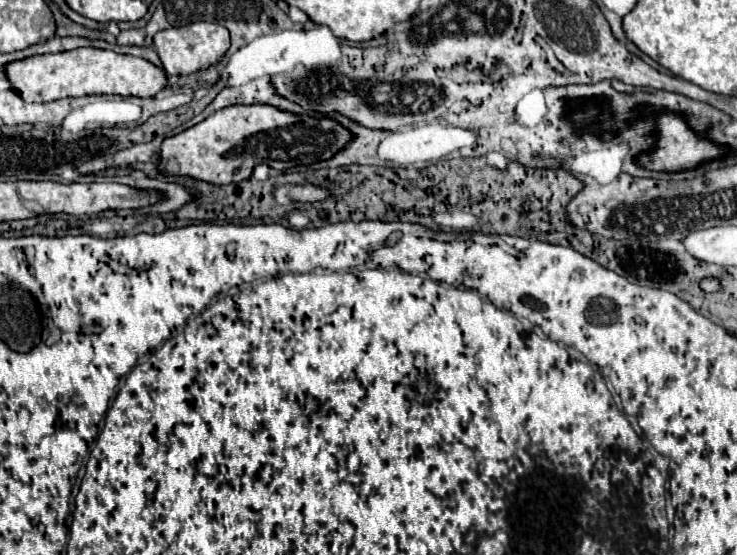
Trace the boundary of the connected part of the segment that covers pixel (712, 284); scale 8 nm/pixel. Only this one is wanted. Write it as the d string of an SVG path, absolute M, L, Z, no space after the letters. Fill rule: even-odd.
M703 277L699 287L705 293L717 293L717 291L721 291L721 279L717 279L717 277Z

